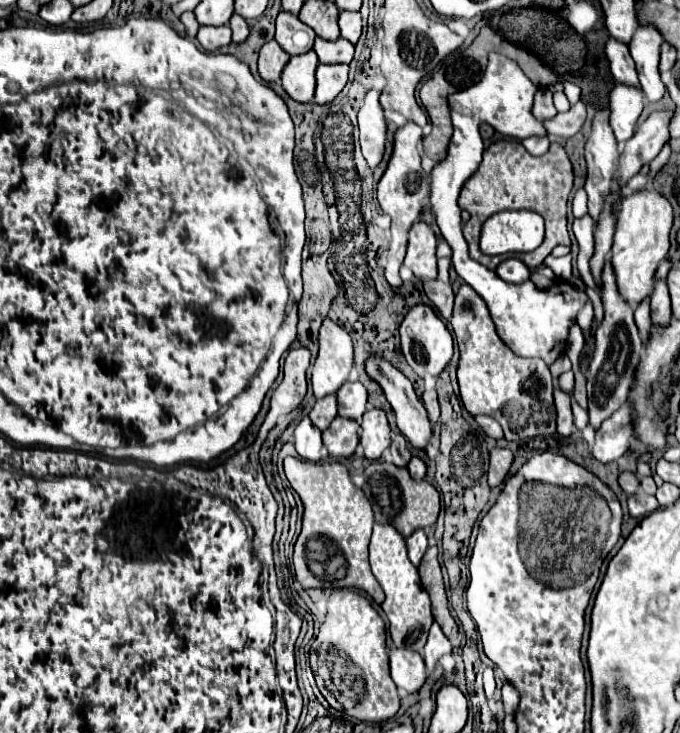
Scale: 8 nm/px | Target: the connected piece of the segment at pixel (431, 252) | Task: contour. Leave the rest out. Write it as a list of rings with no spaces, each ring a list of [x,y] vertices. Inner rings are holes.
[[[415,222],[409,230],[409,244],[405,266],[413,270],[413,274],[421,280],[435,280],[437,278],[437,256],[435,256],[435,234],[431,226],[425,222]]]

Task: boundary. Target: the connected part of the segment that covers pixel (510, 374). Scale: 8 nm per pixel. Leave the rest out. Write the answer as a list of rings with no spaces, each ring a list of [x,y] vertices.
[[[463,284],[459,288],[449,322],[461,352],[457,380],[465,410],[473,416],[487,414],[495,418],[505,432],[505,440],[555,434],[553,382],[549,368],[543,360],[525,360],[509,350],[509,346],[497,336],[485,302],[471,286]]]

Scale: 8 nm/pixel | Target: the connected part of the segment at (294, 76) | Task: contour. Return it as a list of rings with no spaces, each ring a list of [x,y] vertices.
[[[313,50],[305,54],[291,56],[287,66],[283,68],[281,82],[285,92],[297,102],[311,102],[315,94],[315,68],[319,60]]]

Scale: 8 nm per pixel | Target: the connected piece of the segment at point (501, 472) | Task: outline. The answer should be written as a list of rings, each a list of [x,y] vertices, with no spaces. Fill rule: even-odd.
[[[493,448],[489,452],[489,470],[487,470],[487,474],[489,474],[489,484],[491,486],[499,486],[505,480],[511,462],[513,462],[513,454],[507,448]]]

